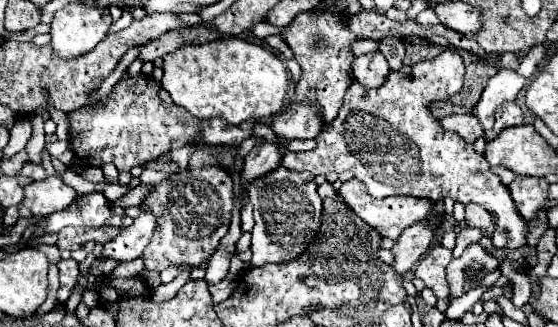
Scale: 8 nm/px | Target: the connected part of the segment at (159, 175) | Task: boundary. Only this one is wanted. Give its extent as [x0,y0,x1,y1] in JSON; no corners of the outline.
[140,168,173,185]

